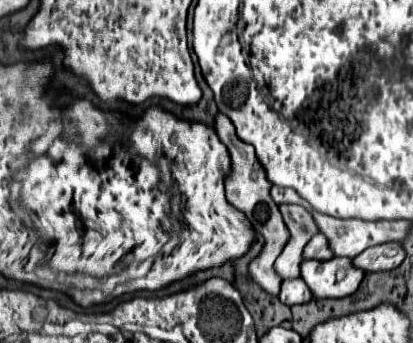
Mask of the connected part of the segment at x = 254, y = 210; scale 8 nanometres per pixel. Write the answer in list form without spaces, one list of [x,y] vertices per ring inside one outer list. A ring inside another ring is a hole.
[[[217,114],[217,118],[215,118],[215,132],[217,132],[219,140],[227,146],[229,158],[231,158],[231,172],[229,172],[227,178],[225,178],[225,194],[227,194],[227,200],[229,200],[237,210],[241,210],[241,212],[247,216],[247,220],[251,222],[251,226],[255,228],[255,232],[259,232],[259,234],[265,238],[265,244],[263,244],[259,256],[249,262],[249,274],[251,274],[251,278],[253,278],[267,294],[277,296],[277,294],[279,294],[279,286],[281,286],[281,278],[275,274],[273,262],[275,262],[275,258],[279,256],[283,244],[289,240],[289,232],[287,232],[287,228],[285,228],[285,224],[283,224],[283,218],[281,218],[281,212],[279,212],[277,204],[275,204],[275,202],[271,200],[271,196],[269,196],[271,184],[269,184],[269,180],[265,178],[265,172],[263,172],[261,164],[259,164],[257,158],[255,158],[253,146],[241,142],[241,140],[237,138],[235,128],[233,128],[233,124],[231,124],[231,120],[229,120],[227,116]]]

